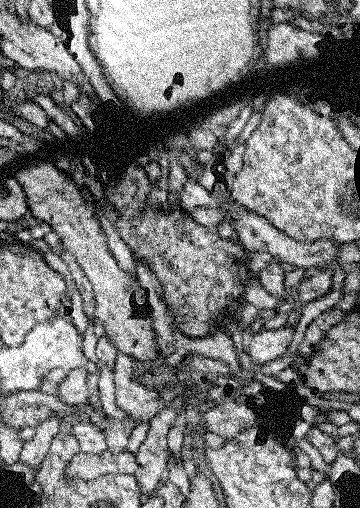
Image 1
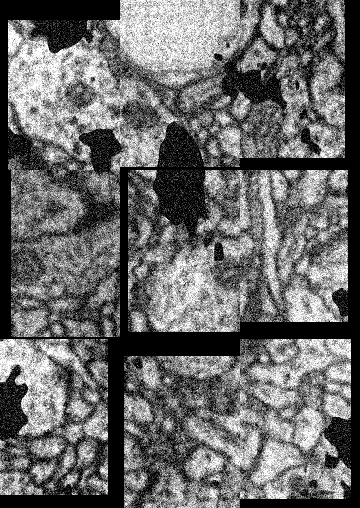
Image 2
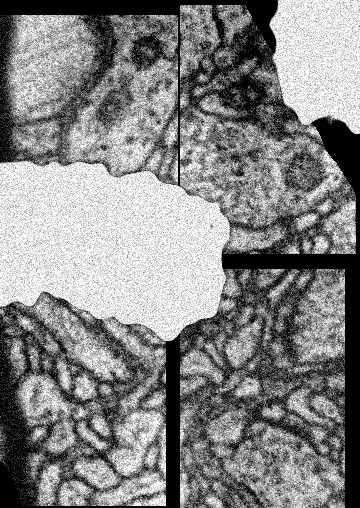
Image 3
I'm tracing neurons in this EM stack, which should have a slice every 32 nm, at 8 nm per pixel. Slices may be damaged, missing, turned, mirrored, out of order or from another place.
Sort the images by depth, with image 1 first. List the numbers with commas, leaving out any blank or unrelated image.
1, 3, 2

